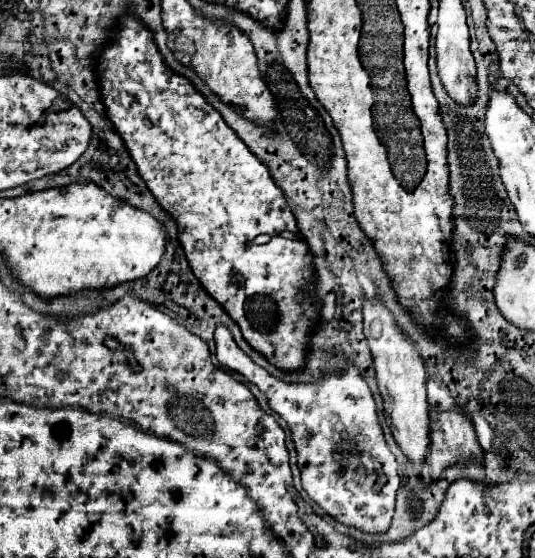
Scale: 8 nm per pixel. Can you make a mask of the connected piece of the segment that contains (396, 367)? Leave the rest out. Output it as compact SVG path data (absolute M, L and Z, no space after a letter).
M364 302L364 334L368 346L372 350L376 380L380 394L384 398L384 412L390 418L392 436L406 454L406 458L420 466L426 460L426 450L430 446L430 416L428 416L428 400L426 400L426 366L420 360L414 344L402 336L402 332L394 326L394 318L390 310L378 302Z

